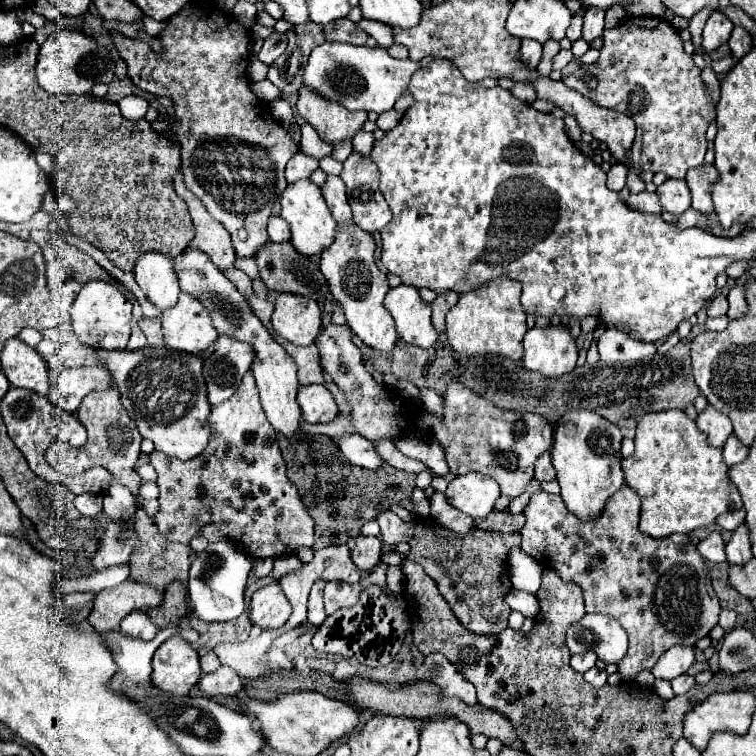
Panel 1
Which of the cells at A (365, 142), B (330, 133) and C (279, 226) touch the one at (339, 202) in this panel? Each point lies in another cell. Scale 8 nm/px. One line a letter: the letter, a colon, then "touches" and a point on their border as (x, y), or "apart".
A: apart
B: apart
C: apart

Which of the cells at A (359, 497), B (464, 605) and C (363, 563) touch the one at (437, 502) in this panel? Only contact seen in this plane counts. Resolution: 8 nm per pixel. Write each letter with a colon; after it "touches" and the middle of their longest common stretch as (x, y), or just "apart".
A: apart
B: touches (448, 528)
C: apart

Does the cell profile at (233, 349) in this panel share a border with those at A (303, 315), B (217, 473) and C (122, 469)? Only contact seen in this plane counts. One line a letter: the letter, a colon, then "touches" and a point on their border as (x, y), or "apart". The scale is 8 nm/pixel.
A: apart
B: touches (234, 390)
C: apart

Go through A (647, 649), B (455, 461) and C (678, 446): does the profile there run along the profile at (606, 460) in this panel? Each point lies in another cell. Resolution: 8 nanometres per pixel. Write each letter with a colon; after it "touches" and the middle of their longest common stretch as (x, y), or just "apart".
A: touches (593, 517)
B: touches (552, 437)
C: touches (622, 470)

